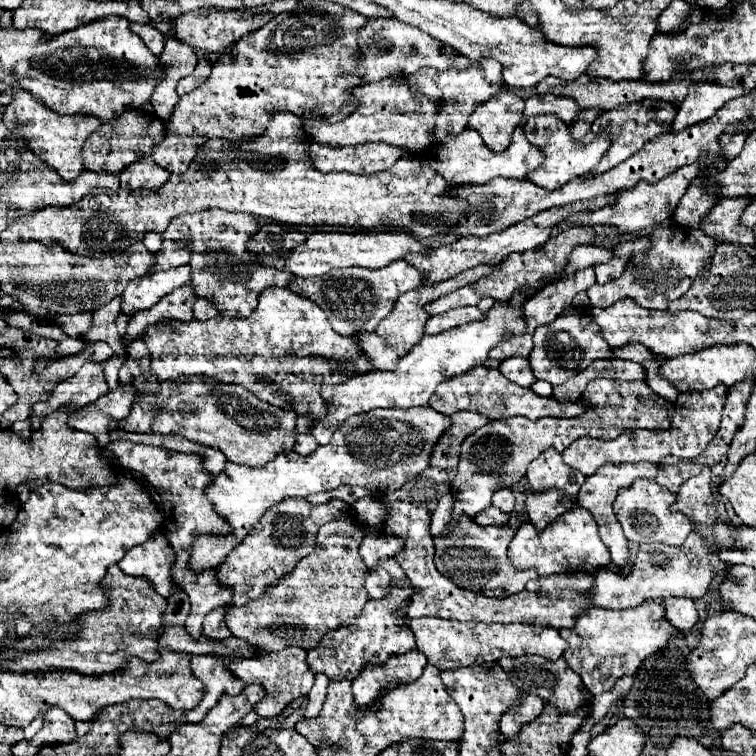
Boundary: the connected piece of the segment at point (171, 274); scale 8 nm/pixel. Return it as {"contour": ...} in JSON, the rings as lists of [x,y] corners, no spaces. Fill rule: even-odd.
{"contour":[[[183,264],[169,270],[149,272],[149,276],[143,276],[141,280],[133,280],[123,296],[121,296],[121,314],[131,316],[137,310],[151,308],[161,300],[161,296],[169,294],[171,290],[179,286],[191,284],[191,266]]]}

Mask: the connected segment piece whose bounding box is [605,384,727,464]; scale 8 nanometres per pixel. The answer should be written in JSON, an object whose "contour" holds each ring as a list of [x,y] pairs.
{"contour":[[[717,384],[711,390],[693,390],[693,392],[681,392],[675,400],[675,414],[671,420],[671,428],[667,430],[627,430],[615,440],[605,440],[605,464],[607,462],[637,462],[637,460],[649,460],[649,462],[661,462],[665,456],[677,456],[677,458],[697,458],[705,450],[705,446],[711,442],[719,428],[721,410],[725,402],[727,386]]]}

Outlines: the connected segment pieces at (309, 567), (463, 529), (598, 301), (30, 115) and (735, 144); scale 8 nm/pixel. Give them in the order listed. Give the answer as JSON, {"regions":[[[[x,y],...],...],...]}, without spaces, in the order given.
{"regions":[[[[349,518],[331,520],[319,528],[313,552],[271,584],[265,594],[249,600],[245,606],[225,606],[225,622],[233,636],[245,638],[267,652],[287,646],[311,650],[329,630],[337,630],[347,620],[358,617],[367,602],[367,568],[357,554],[363,536],[363,526]]],[[[451,492],[443,494],[439,500],[439,506],[431,515],[431,536],[435,540],[435,566],[437,570],[453,580],[459,588],[473,590],[473,592],[485,592],[501,588],[505,592],[519,592],[525,588],[529,580],[537,578],[537,572],[533,570],[521,570],[513,568],[507,558],[507,546],[513,538],[513,530],[507,526],[479,526],[471,518],[461,518],[455,528],[449,528],[451,514],[455,504],[455,498]]],[[[659,228],[651,234],[651,244],[653,248],[647,254],[635,254],[629,258],[629,264],[625,268],[625,272],[603,284],[603,286],[591,286],[587,290],[587,296],[591,300],[593,306],[597,308],[607,308],[609,304],[621,300],[621,298],[633,298],[637,300],[641,306],[645,308],[657,308],[657,310],[665,310],[669,306],[669,302],[681,298],[691,284],[699,278],[701,272],[705,272],[711,266],[711,258],[713,258],[713,250],[715,250],[715,240],[705,236],[701,230],[697,228]]],[[[11,84],[13,100],[3,108],[3,122],[7,130],[19,138],[25,140],[27,148],[41,158],[47,166],[55,168],[65,180],[73,180],[77,172],[83,170],[83,160],[81,160],[81,146],[85,138],[93,132],[97,132],[103,122],[97,116],[59,116],[51,108],[47,108],[41,100],[37,100],[33,94],[29,94],[25,88]]],[[[741,130],[741,132],[725,132],[719,136],[719,146],[721,146],[721,156],[727,158],[727,160],[733,160],[733,156],[739,156],[745,140],[749,136],[749,130]]]]}

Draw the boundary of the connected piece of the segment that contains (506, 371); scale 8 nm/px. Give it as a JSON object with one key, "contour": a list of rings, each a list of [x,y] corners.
{"contour":[[[519,356],[507,358],[507,360],[501,362],[499,370],[507,380],[515,382],[517,386],[527,386],[529,388],[535,382],[535,376],[533,376],[533,372],[529,368],[529,362],[525,358],[519,358]]]}

